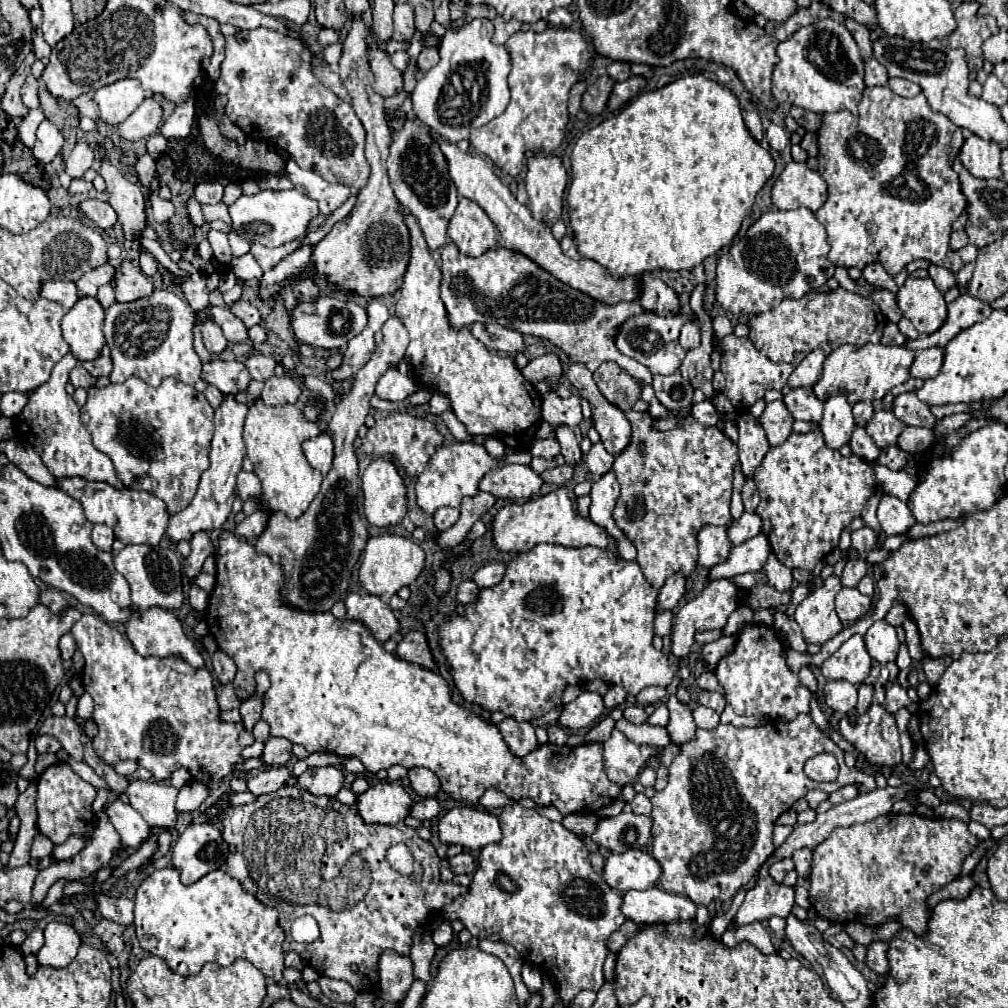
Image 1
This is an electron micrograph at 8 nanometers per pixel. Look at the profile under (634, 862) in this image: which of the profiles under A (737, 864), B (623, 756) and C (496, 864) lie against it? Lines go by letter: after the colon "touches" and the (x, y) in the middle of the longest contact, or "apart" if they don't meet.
A: touches (658, 863)
B: apart
C: touches (609, 884)

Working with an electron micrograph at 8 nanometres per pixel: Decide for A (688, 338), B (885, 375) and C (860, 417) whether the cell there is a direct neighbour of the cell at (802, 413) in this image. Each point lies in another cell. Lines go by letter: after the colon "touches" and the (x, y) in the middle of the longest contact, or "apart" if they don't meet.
A: apart
B: touches (815, 395)
C: apart

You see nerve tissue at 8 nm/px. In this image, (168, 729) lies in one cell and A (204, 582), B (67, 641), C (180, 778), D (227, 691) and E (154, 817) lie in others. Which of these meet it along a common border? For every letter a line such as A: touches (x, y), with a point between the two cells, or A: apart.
A: apart
B: touches (74, 639)
C: touches (178, 768)
D: touches (217, 703)
E: touches (159, 781)

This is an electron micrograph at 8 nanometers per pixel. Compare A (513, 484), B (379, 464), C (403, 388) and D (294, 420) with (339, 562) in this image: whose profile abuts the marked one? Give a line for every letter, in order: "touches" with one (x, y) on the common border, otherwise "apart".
A: apart
B: touches (365, 521)
C: touches (381, 376)
D: touches (305, 509)

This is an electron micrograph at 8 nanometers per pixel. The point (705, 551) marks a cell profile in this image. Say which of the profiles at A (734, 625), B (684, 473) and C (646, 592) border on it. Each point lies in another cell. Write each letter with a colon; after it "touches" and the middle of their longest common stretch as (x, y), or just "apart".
A: apart
B: touches (696, 537)
C: apart

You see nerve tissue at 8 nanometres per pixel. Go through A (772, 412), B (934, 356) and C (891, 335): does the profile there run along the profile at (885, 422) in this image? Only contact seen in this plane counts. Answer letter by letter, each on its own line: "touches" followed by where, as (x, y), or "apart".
A: apart
B: apart
C: apart

